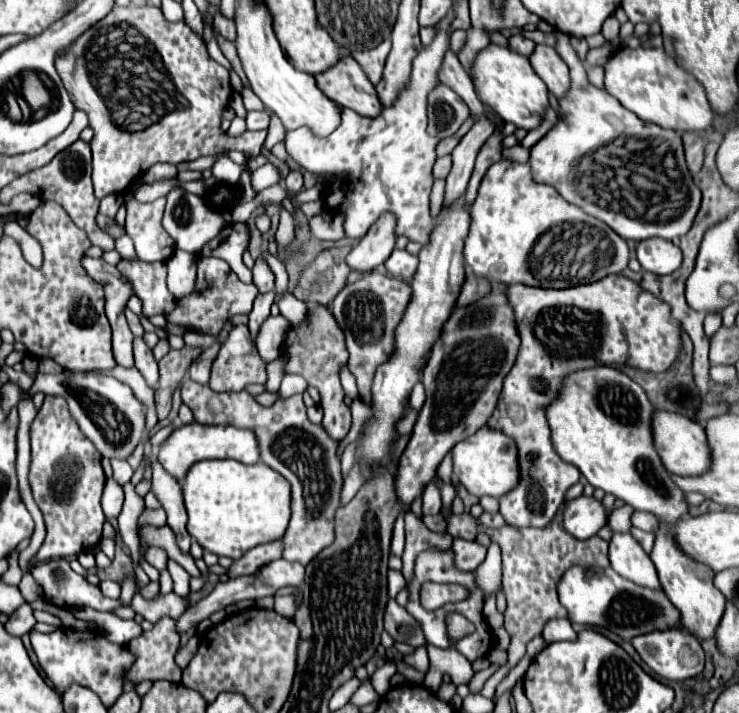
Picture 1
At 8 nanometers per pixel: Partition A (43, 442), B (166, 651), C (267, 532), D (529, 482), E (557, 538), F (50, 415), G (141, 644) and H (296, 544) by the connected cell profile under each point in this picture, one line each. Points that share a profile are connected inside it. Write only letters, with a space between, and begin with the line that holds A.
A F
B G
C
D
E
H

